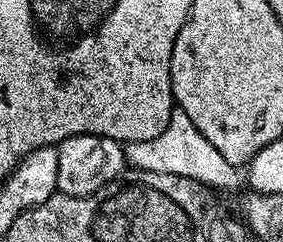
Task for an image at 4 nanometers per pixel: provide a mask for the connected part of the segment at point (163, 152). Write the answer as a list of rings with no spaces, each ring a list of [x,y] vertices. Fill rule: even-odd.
[[[174,110],[169,117],[169,125],[165,125],[164,131],[153,141],[137,141],[128,143],[125,147],[125,159],[134,170],[148,171],[149,173],[173,173],[181,177],[196,179],[204,188],[216,187],[219,191],[231,191],[241,183],[240,168],[235,167],[217,149],[213,149],[210,141],[189,121],[184,111]]]

